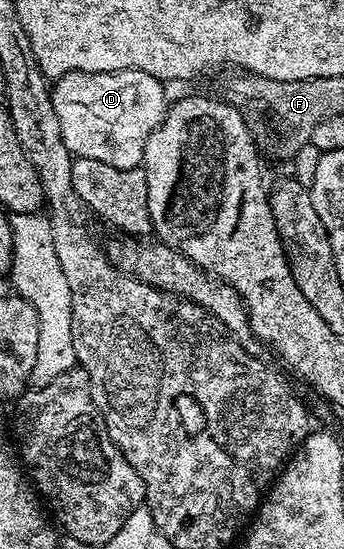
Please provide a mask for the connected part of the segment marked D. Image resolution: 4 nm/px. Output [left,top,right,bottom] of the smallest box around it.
[50,71,168,169]

